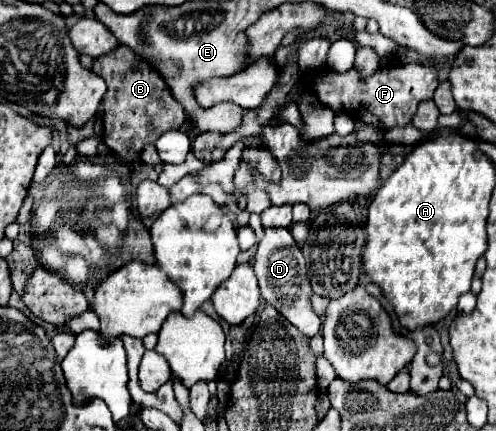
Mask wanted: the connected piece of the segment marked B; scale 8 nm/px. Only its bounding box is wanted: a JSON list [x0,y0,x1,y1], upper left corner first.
[91,44,186,172]

